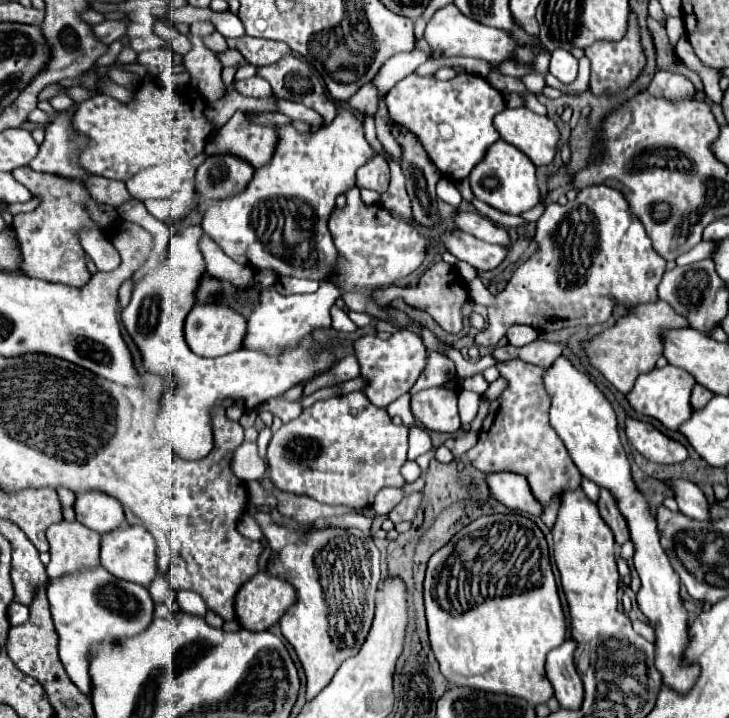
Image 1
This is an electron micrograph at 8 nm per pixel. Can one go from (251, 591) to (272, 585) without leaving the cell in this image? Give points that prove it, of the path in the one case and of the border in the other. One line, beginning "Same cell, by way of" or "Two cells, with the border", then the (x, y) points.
Same cell, by way of (263, 593)

